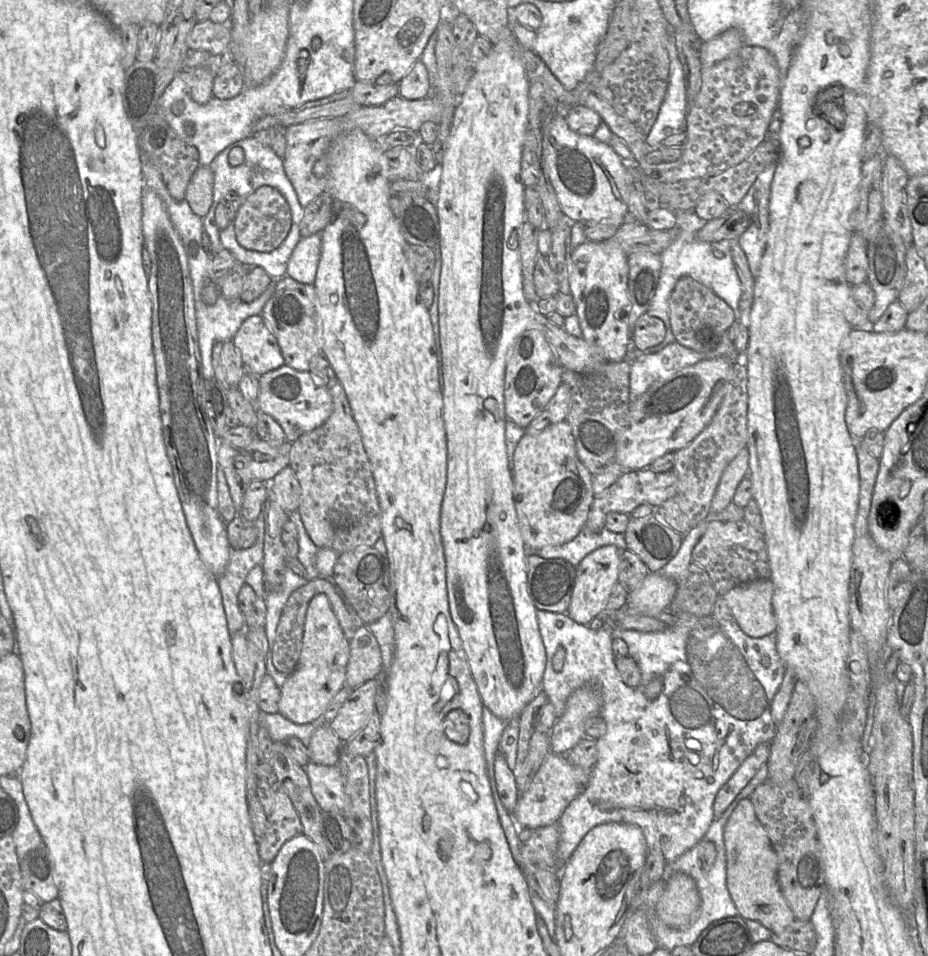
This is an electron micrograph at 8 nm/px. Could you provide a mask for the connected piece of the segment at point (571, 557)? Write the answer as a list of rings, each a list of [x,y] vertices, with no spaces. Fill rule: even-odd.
[[[606,527],[597,533],[583,528],[571,541],[558,546],[546,546],[535,553],[544,558],[561,558],[577,567],[587,554],[605,545],[614,545],[620,551],[627,548],[623,534],[611,532]]]

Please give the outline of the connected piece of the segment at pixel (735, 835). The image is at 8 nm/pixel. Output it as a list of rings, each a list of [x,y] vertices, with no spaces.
[[[749,799],[737,802],[725,822],[723,836],[726,885],[740,917],[759,922],[773,936],[780,935],[795,917],[779,887],[777,855]]]

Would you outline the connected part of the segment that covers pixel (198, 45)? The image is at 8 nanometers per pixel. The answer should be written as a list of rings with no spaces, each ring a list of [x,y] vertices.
[[[196,21],[187,36],[186,43],[190,50],[201,50],[220,57],[231,42],[231,26],[228,23]]]

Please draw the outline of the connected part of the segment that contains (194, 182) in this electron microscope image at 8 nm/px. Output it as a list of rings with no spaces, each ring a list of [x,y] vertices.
[[[199,166],[193,174],[185,194],[191,210],[201,219],[213,204],[214,174],[209,166]]]

